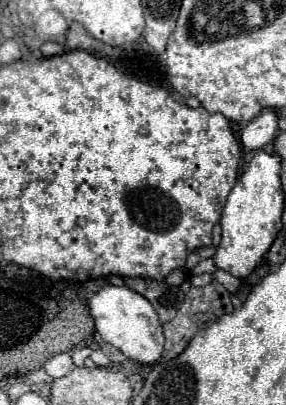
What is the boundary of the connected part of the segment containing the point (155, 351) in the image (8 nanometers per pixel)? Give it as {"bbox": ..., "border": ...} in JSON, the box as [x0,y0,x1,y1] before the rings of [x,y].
{"bbox":[89,285,165,365],"border":[[[109,285],[91,297],[89,307],[99,335],[107,343],[117,347],[121,353],[125,353],[129,359],[143,365],[153,365],[161,359],[163,345],[165,345],[163,327],[161,327],[161,321],[157,319],[153,305],[143,295],[131,291],[129,287]]]}

